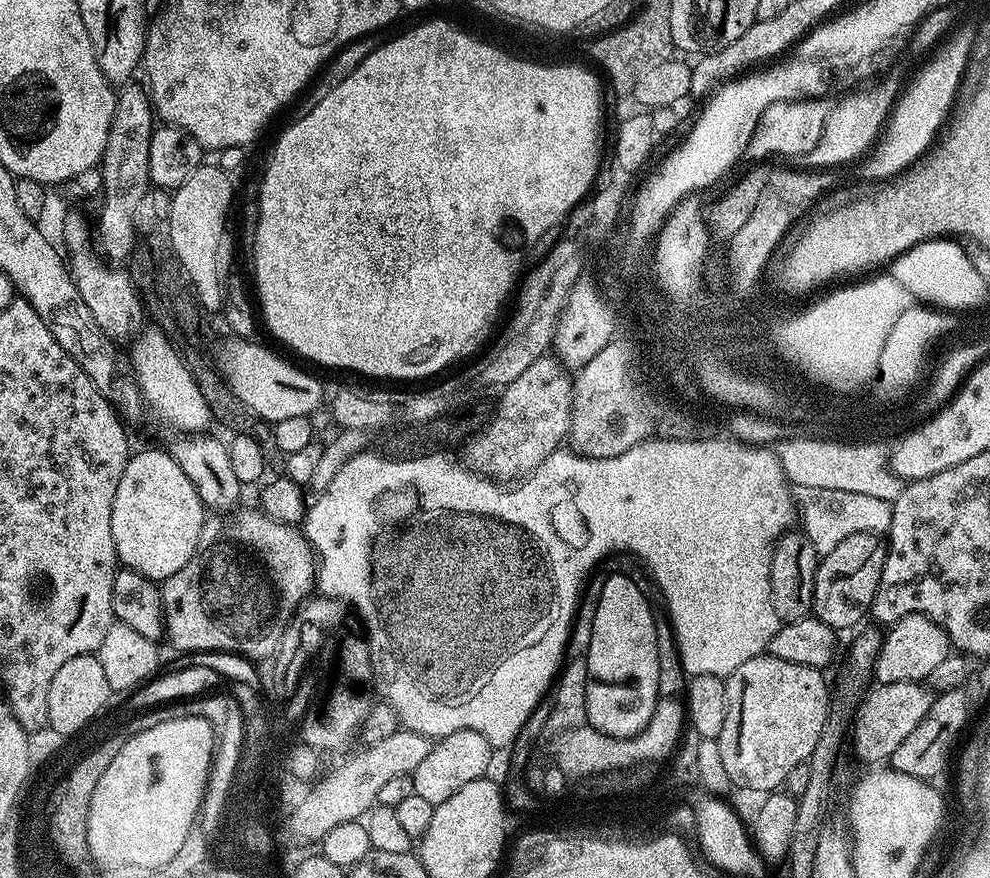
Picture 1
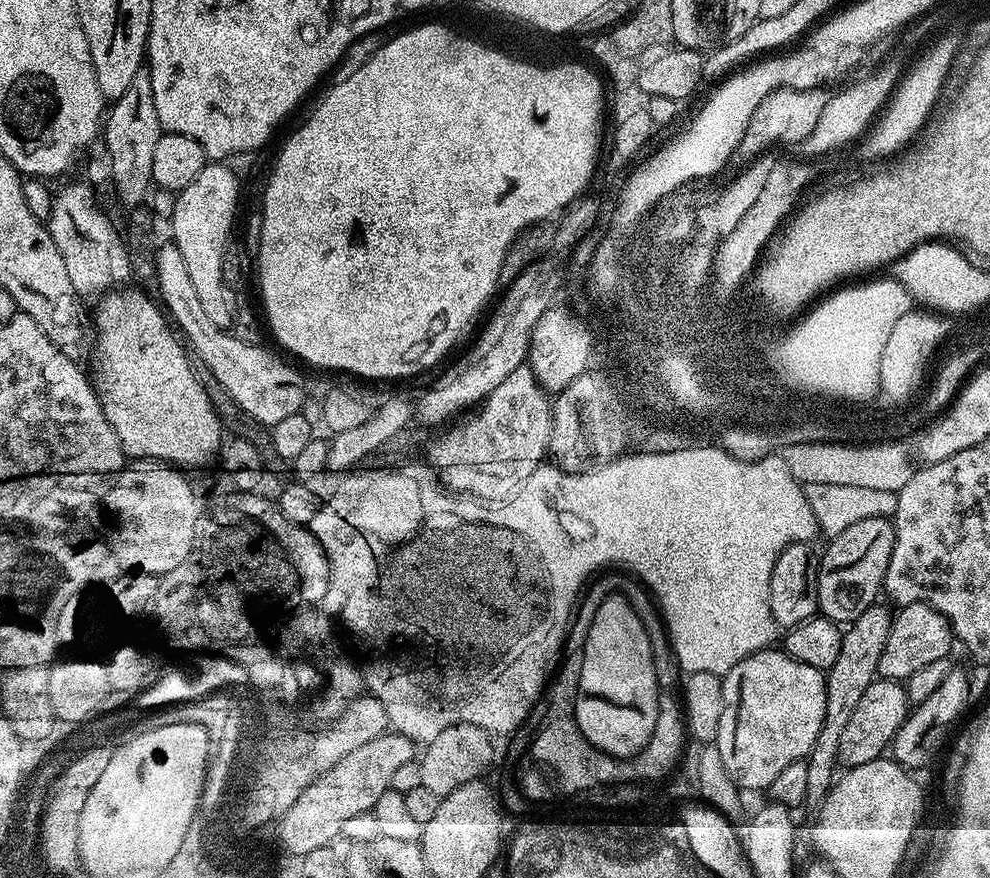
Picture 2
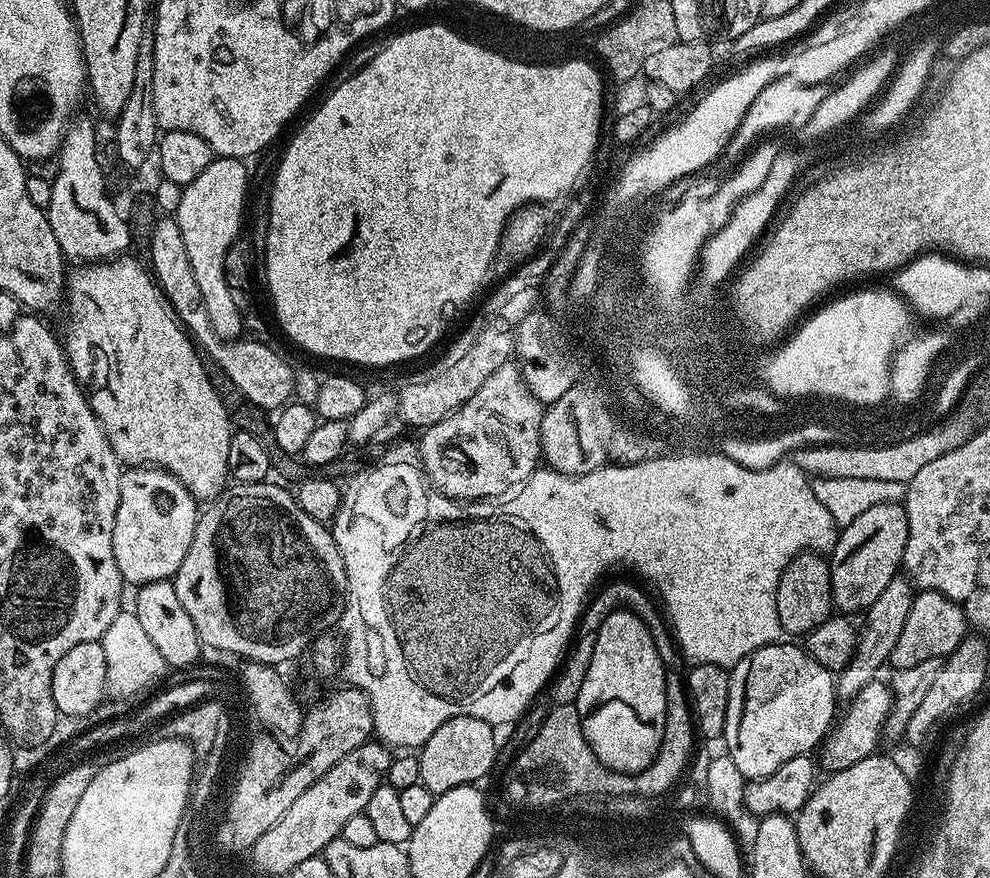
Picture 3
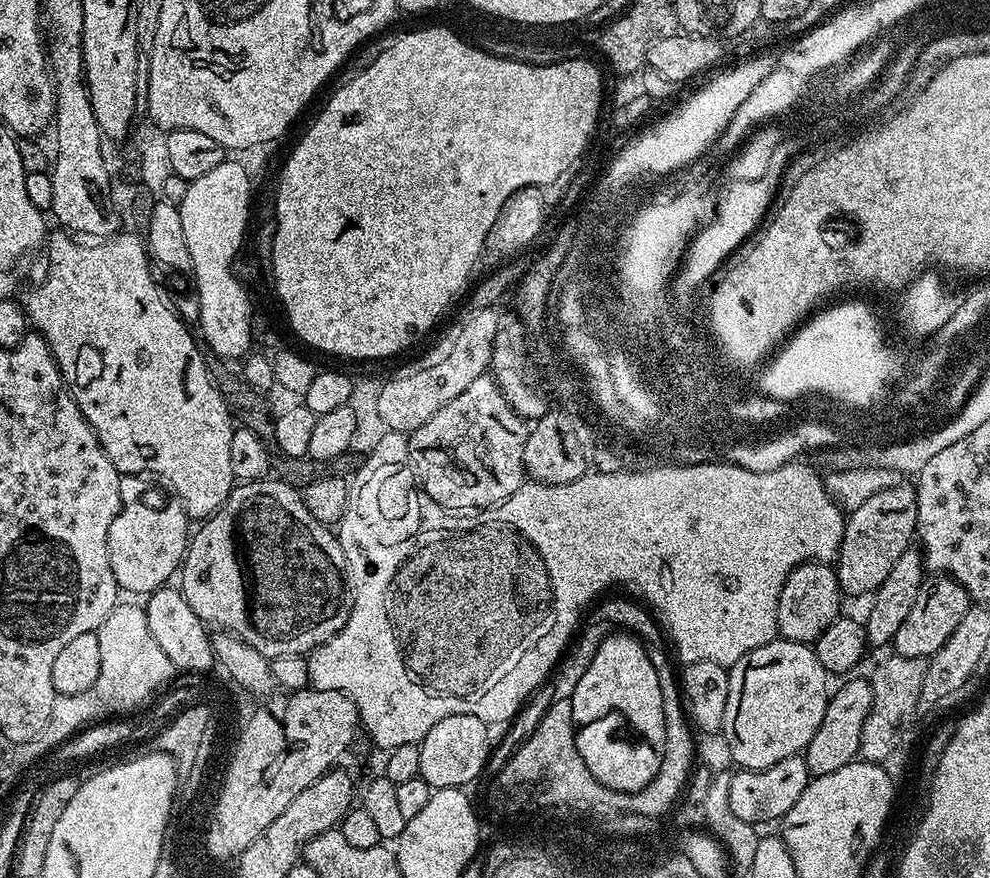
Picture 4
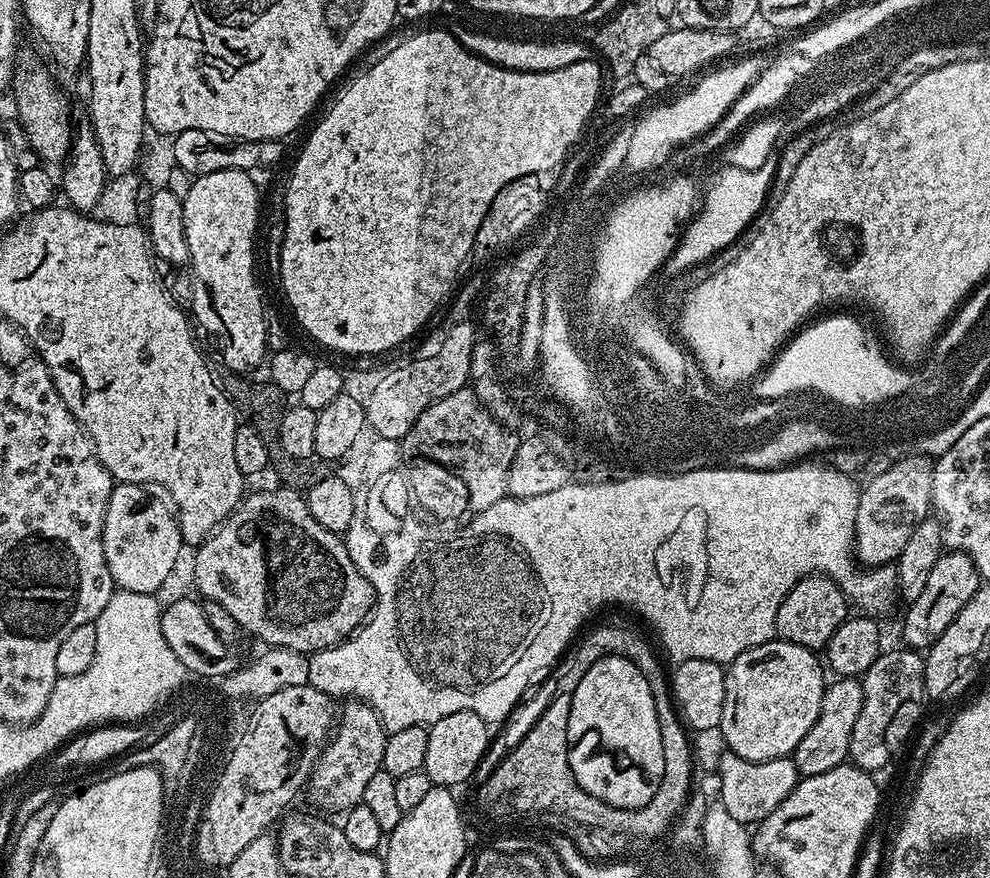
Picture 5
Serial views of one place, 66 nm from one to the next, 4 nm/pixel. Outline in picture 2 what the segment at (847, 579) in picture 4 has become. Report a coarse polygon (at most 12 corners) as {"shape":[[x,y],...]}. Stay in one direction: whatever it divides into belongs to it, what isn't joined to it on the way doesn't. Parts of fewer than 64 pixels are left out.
{"shape":[[887,516],[831,537],[818,608],[847,626],[877,603],[895,541]]}

